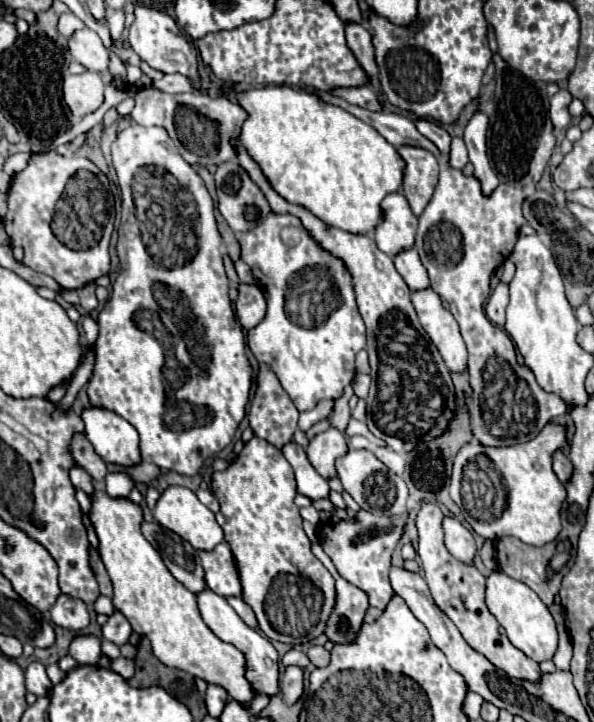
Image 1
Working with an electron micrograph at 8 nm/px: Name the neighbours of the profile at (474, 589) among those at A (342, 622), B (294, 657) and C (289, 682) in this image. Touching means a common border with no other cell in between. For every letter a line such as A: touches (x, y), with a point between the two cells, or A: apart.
A: apart
B: apart
C: apart

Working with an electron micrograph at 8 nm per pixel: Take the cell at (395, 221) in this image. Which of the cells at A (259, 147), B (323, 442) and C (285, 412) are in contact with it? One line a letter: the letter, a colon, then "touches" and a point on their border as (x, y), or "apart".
A: touches (382, 209)
B: apart
C: apart

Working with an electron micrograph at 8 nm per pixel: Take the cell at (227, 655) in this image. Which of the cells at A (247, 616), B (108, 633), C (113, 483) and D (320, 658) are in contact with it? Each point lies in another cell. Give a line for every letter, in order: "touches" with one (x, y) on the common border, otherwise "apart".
A: apart
B: touches (126, 619)
C: touches (110, 496)
D: apart

